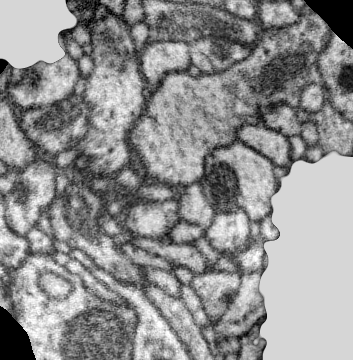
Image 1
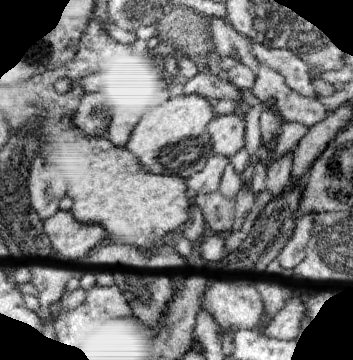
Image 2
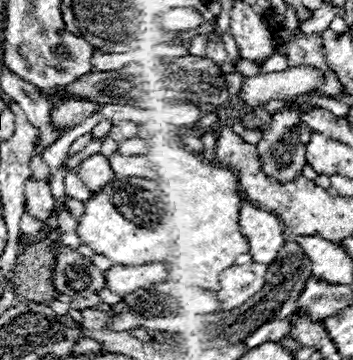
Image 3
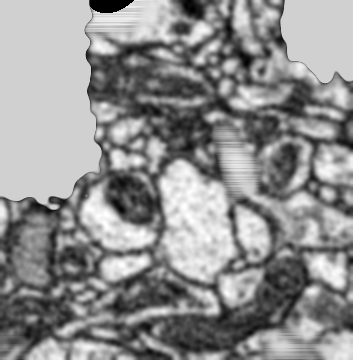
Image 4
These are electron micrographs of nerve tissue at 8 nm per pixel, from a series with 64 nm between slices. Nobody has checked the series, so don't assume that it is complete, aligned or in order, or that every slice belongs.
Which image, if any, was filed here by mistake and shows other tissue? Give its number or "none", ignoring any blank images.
none

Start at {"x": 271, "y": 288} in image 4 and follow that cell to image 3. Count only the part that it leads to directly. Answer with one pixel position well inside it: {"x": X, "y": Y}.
{"x": 283, "y": 284}

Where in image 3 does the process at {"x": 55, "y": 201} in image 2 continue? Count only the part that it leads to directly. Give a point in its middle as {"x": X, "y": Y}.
{"x": 239, "y": 283}

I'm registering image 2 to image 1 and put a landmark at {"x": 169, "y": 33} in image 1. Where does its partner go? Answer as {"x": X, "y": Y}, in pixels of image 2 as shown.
{"x": 35, "y": 239}

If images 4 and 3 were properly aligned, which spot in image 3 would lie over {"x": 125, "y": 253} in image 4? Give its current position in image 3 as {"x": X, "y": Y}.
{"x": 129, "y": 262}

